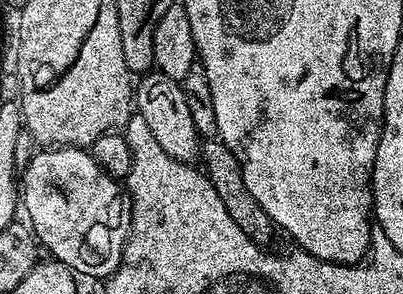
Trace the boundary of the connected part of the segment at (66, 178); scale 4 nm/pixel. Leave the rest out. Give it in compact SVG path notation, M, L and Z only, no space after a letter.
M49 146L44 150L39 150L31 158L31 162L23 169L23 212L26 212L27 223L33 230L33 235L37 237L40 247L45 248L52 259L63 262L71 266L76 272L91 274L98 278L108 278L112 276L113 271L121 264L121 255L125 249L125 241L129 238L129 223L133 217L133 207L129 201L126 189L118 181L109 176L103 169L97 165L92 151L83 148L66 148L64 146Z

